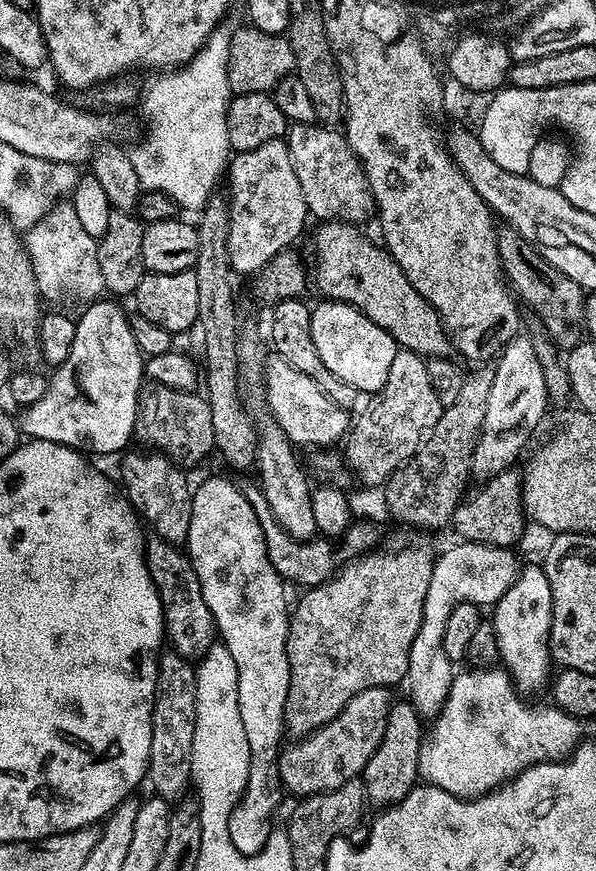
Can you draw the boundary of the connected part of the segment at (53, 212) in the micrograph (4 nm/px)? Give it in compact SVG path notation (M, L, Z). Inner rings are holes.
M55 204L27 229L22 236L23 247L31 260L39 295L58 306L93 303L102 293L101 271L98 270L98 240L82 227L72 204Z

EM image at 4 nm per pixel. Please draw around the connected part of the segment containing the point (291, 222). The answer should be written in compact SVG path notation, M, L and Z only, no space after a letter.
M283 139L271 140L249 152L235 153L227 165L227 176L228 266L233 273L251 277L278 253L293 247L304 223L310 220L310 213Z

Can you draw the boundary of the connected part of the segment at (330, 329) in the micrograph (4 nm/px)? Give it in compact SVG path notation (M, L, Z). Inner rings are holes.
M338 300L320 302L312 308L310 330L314 338L314 346L318 350L318 358L342 382L350 382L362 394L375 394L386 382L386 374L390 374L390 362L394 362L394 354L398 350L396 339L382 326L370 322L366 314L362 314L352 304L342 304Z

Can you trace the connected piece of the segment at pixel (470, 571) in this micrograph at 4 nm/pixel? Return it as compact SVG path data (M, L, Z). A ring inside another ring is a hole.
M468 541L456 544L433 563L430 585L423 603L422 625L410 648L410 662L404 679L408 684L408 700L426 720L435 719L444 708L456 677L455 663L444 649L444 633L452 610L466 602L479 606L495 605L515 582L522 567L512 552L514 550L509 547Z

